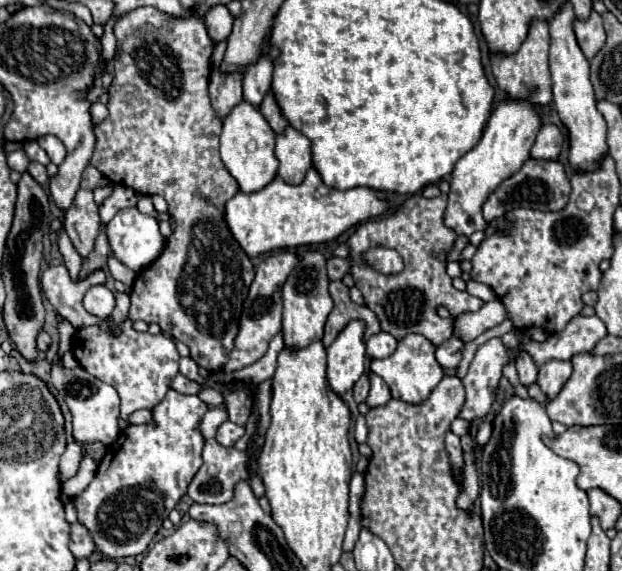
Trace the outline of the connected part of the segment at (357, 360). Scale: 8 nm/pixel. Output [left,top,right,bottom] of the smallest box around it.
[327,319,365,397]

